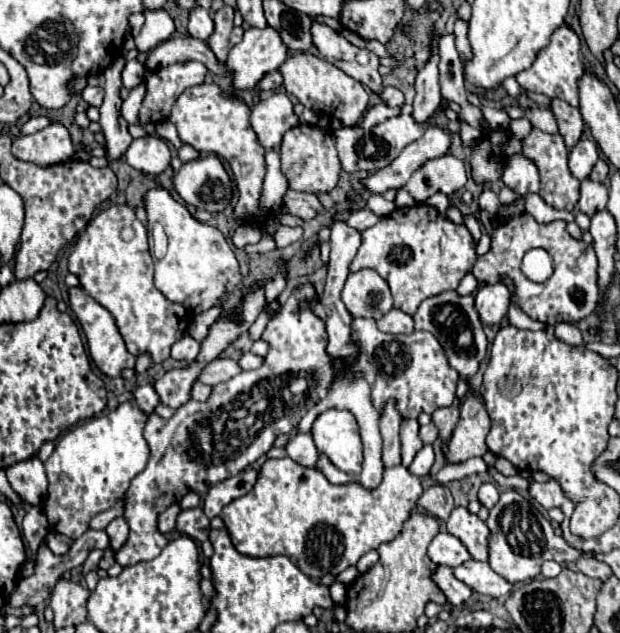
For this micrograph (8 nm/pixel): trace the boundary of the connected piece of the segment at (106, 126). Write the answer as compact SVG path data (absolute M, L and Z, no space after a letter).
M120 56L112 66L108 66L104 70L104 76L106 76L104 102L98 108L100 110L98 124L100 124L100 130L106 138L106 150L108 150L108 160L110 162L118 160L132 142L132 136L128 132L128 124L120 114L120 104L122 104L120 74L122 74L124 64L126 64L126 56Z

